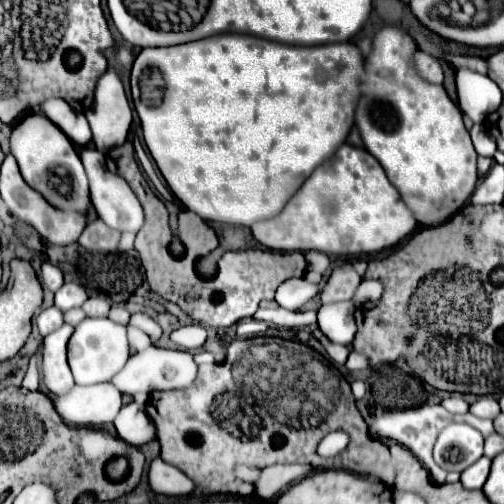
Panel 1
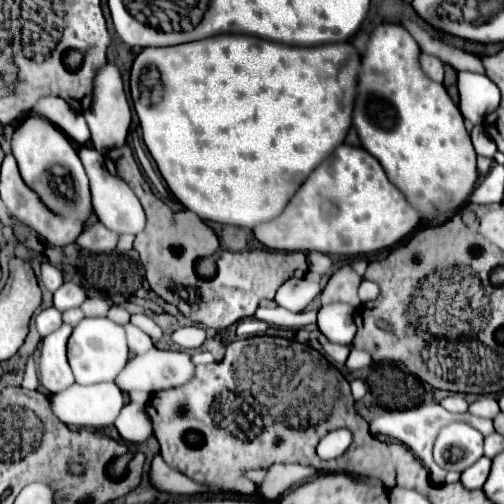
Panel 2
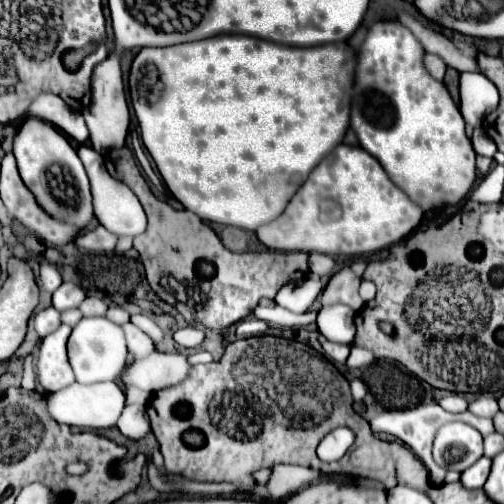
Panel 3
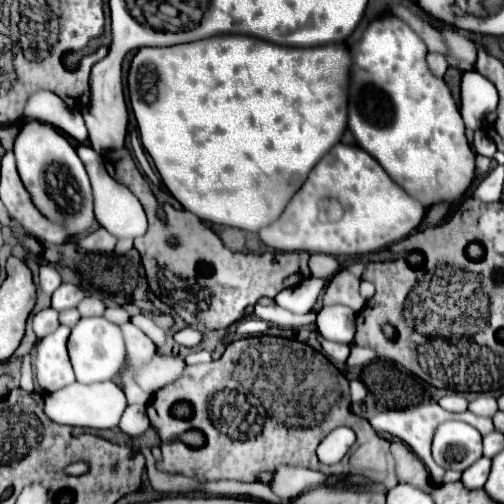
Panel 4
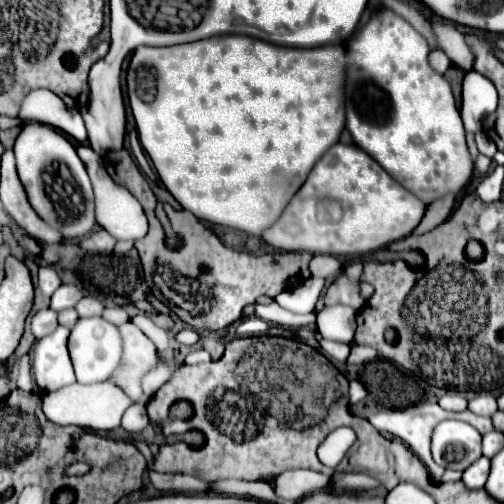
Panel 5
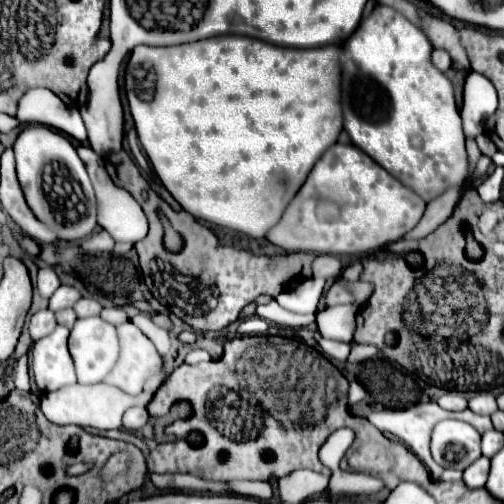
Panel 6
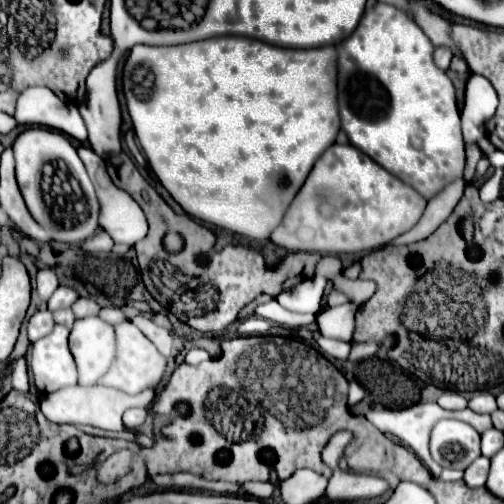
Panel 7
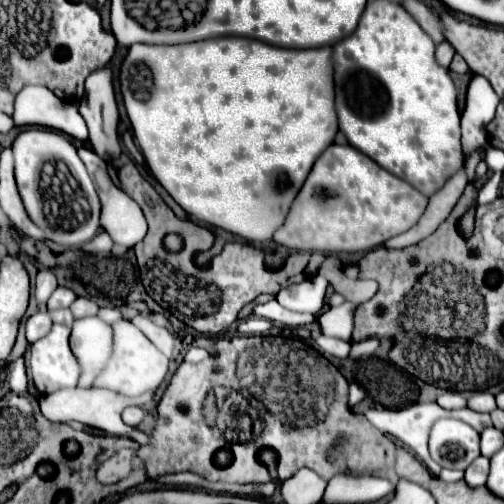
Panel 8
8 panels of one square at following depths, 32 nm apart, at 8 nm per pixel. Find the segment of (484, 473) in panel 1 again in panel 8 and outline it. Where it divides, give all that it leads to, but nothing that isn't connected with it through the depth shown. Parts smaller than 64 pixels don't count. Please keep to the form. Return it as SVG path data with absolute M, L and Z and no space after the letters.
M478 456L468 468L466 468L466 476L464 480L468 482L468 486L476 488L476 486L484 486L488 478L488 458L486 456Z

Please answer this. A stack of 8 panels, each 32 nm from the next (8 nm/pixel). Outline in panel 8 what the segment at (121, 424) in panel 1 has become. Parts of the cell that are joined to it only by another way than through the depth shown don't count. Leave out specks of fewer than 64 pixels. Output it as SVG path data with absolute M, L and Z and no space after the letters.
M130 406L130 408L126 408L126 410L122 412L122 420L124 420L126 424L132 424L132 426L138 426L138 424L142 422L142 418L144 418L144 412L142 412L142 408L138 408L138 406Z

